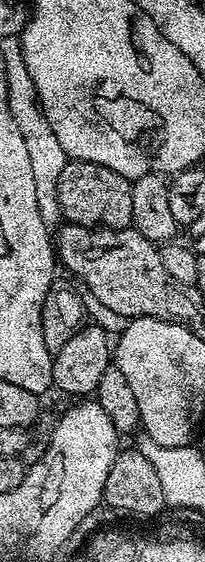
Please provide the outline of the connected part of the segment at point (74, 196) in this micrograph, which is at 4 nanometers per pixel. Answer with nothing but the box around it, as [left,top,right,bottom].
[58,159,134,229]

